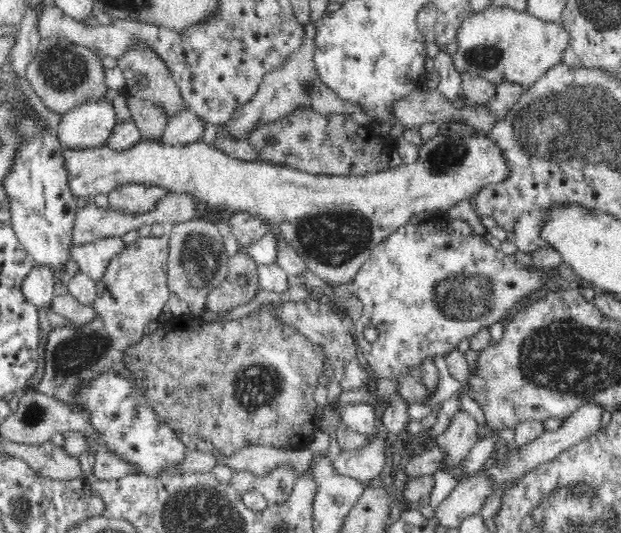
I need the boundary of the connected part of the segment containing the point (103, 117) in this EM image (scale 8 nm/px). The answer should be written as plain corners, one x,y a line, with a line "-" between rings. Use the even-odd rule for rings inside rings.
102,96
61,114
56,135
65,149
92,149
106,146
117,125
114,103

